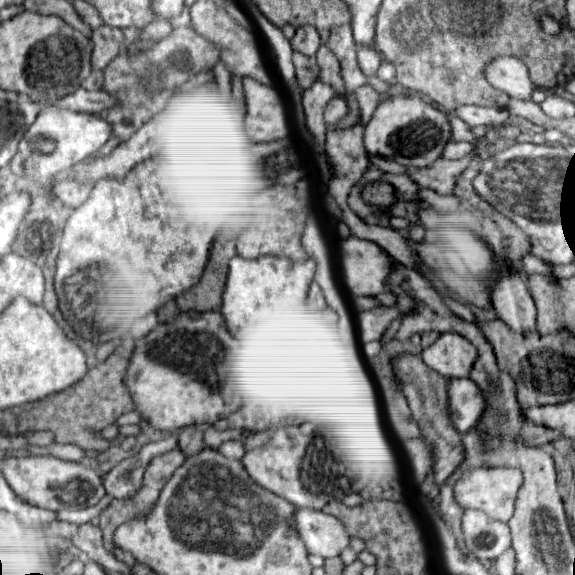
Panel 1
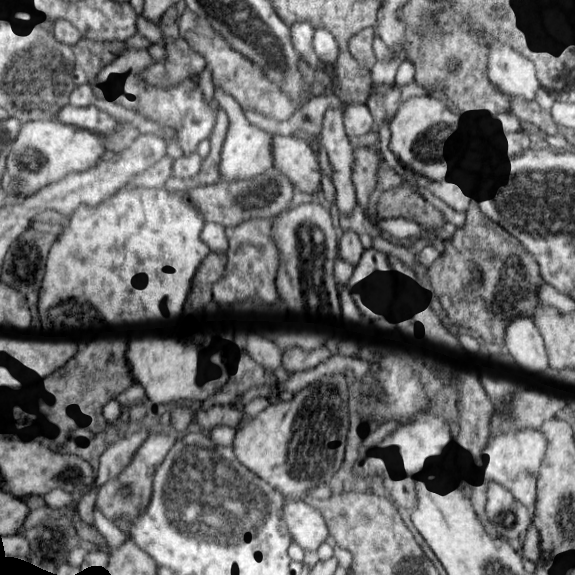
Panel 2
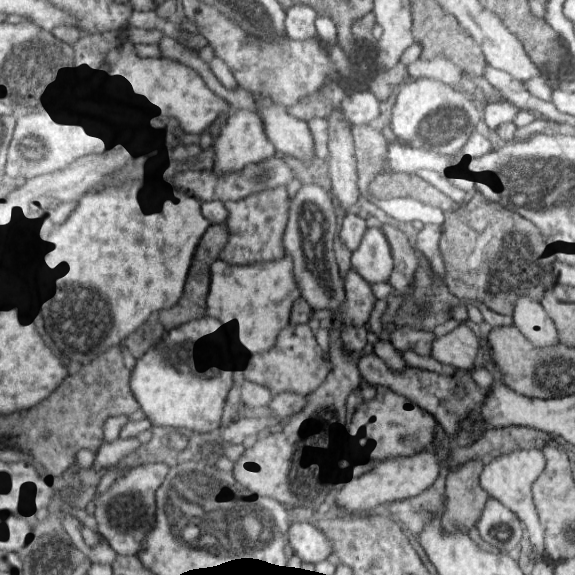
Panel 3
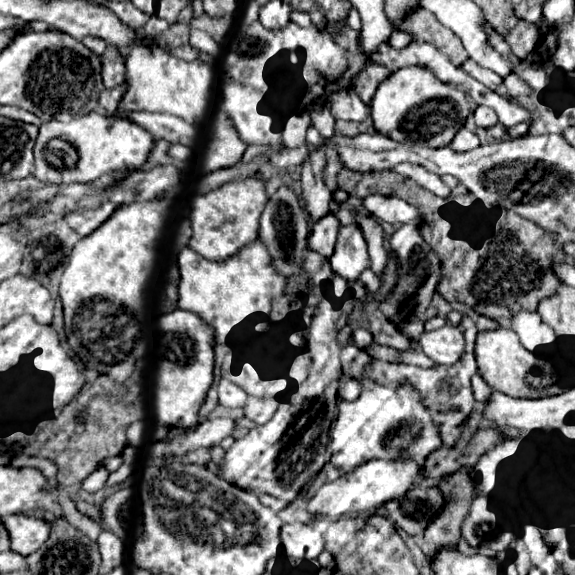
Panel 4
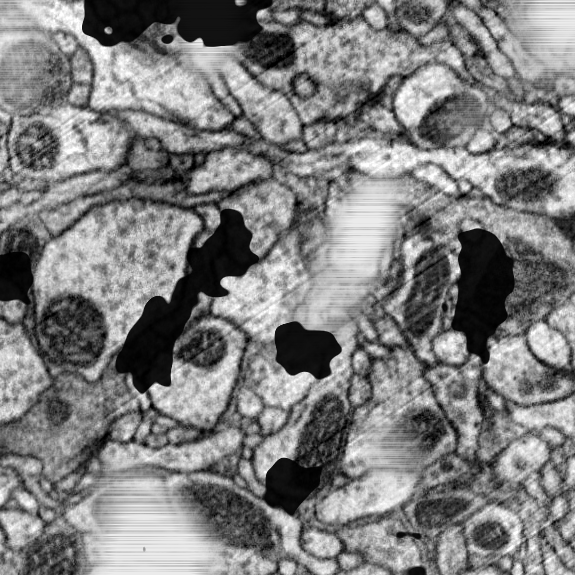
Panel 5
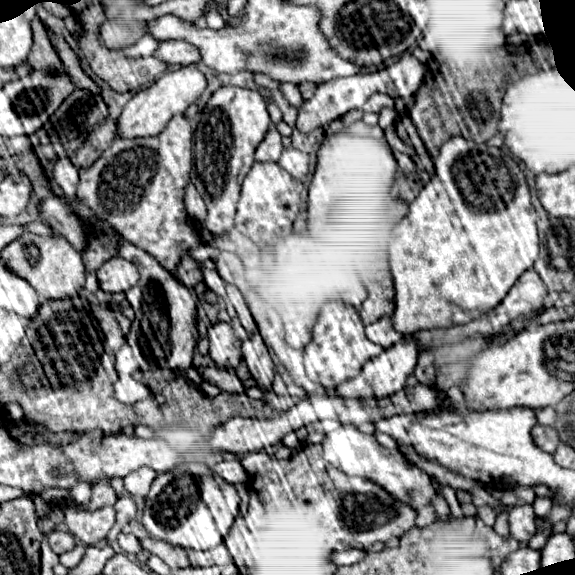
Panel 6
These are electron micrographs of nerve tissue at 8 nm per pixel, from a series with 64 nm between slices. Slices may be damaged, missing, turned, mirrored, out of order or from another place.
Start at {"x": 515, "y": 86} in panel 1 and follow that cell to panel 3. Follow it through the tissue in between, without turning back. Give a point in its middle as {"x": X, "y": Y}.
{"x": 503, "y": 51}

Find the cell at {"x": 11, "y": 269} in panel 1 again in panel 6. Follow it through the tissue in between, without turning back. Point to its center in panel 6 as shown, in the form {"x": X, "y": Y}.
{"x": 565, "y": 193}

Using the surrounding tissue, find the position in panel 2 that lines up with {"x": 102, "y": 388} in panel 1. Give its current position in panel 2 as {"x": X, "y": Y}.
{"x": 95, "y": 367}

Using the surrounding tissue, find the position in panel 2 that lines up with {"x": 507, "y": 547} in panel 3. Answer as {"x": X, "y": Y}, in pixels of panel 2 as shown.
{"x": 508, "y": 536}

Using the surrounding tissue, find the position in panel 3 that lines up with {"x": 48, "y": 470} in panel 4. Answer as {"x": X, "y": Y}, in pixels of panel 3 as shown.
{"x": 32, "y": 467}

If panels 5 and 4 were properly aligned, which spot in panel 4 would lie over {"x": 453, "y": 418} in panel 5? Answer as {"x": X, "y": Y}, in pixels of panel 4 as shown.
{"x": 443, "y": 416}

